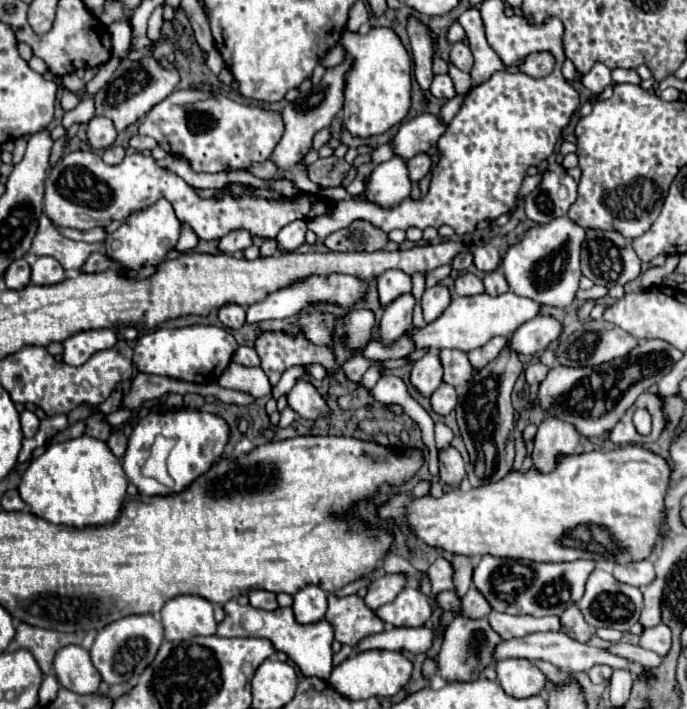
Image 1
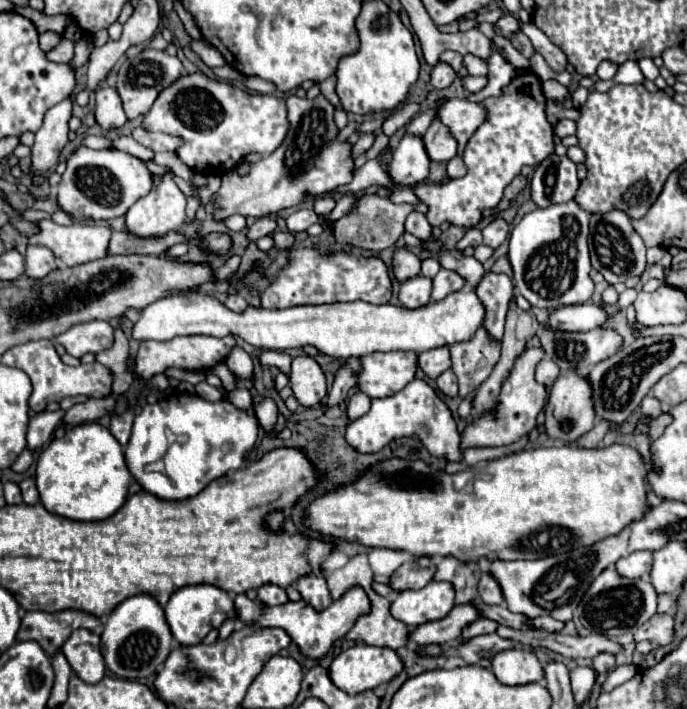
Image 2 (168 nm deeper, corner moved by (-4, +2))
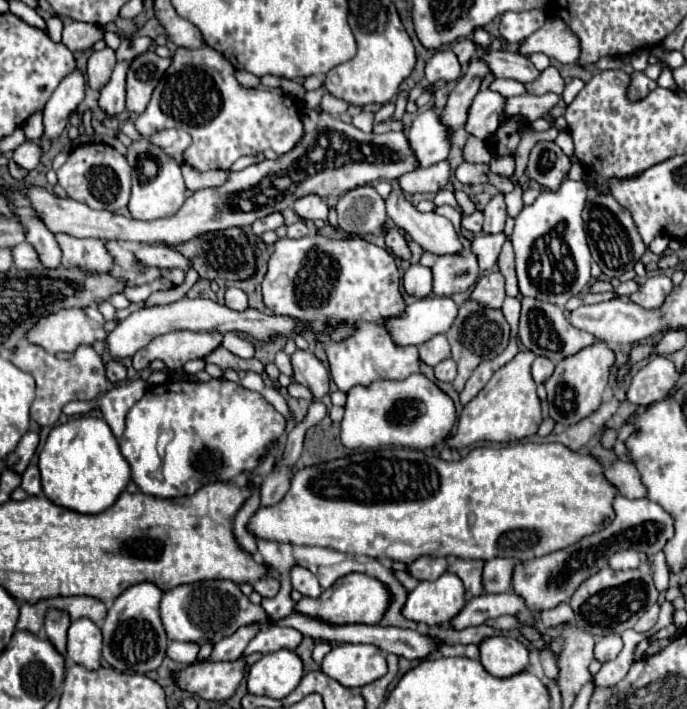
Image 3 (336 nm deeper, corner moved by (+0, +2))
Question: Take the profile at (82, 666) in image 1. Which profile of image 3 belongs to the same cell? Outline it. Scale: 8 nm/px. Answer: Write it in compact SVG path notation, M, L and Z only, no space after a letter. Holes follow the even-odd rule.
M76 619L68 629L68 659L90 671L100 667L102 633L90 619Z

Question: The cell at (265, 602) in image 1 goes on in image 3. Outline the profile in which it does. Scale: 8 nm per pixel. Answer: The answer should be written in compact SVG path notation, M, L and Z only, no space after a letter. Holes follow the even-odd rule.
M266 577L266 579L256 581L252 587L254 587L254 591L260 593L262 597L272 599L272 597L280 591L280 581L278 581L278 579L272 579L272 577Z

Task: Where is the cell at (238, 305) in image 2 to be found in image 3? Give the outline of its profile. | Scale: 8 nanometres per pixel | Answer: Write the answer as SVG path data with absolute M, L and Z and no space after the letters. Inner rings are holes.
M230 287L226 291L226 305L234 311L242 311L248 307L248 299L246 299L246 293L242 289L236 289L236 287Z

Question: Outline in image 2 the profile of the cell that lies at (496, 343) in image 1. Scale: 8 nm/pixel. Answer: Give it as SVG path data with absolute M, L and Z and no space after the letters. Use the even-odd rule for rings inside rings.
M486 273L484 279L478 283L478 287L474 289L474 293L484 303L484 309L486 309L484 327L488 329L490 337L502 339L508 301L510 301L510 297L514 293L512 281L506 275Z

